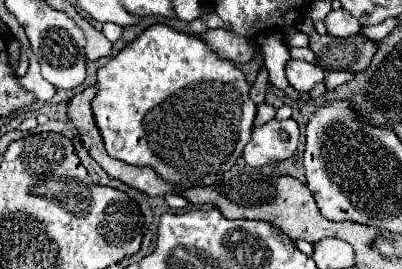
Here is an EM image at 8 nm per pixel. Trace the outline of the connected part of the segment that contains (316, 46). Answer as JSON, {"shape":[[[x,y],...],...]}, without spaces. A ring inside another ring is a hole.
{"shape":[[[308,16],[304,22],[296,24],[296,28],[310,36],[310,50],[316,54],[318,66],[326,72],[362,72],[368,68],[376,52],[376,42],[370,42],[360,34],[348,38],[334,38],[328,34],[320,36]]]}

